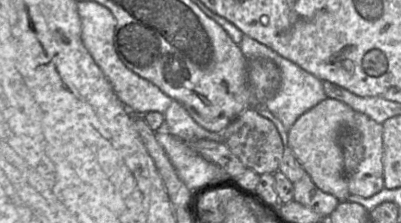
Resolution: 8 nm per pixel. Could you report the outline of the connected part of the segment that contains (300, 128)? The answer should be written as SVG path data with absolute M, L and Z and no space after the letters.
M326 98L303 113L287 131L288 146L315 185L322 191L346 201L350 195L344 175L344 160L339 135L355 111L337 99Z

